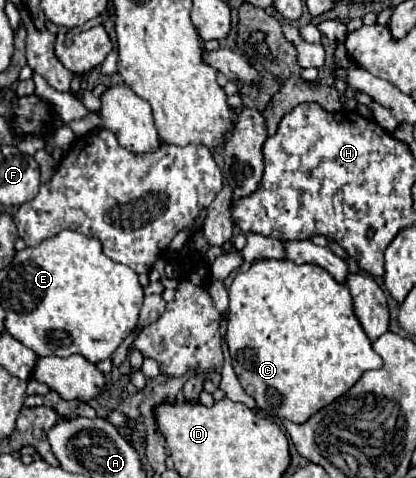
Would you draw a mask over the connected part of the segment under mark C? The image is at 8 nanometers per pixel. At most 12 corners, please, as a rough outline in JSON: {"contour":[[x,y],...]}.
{"contour":[[263,259],[225,335],[257,407],[305,423],[383,365],[351,293]]}

